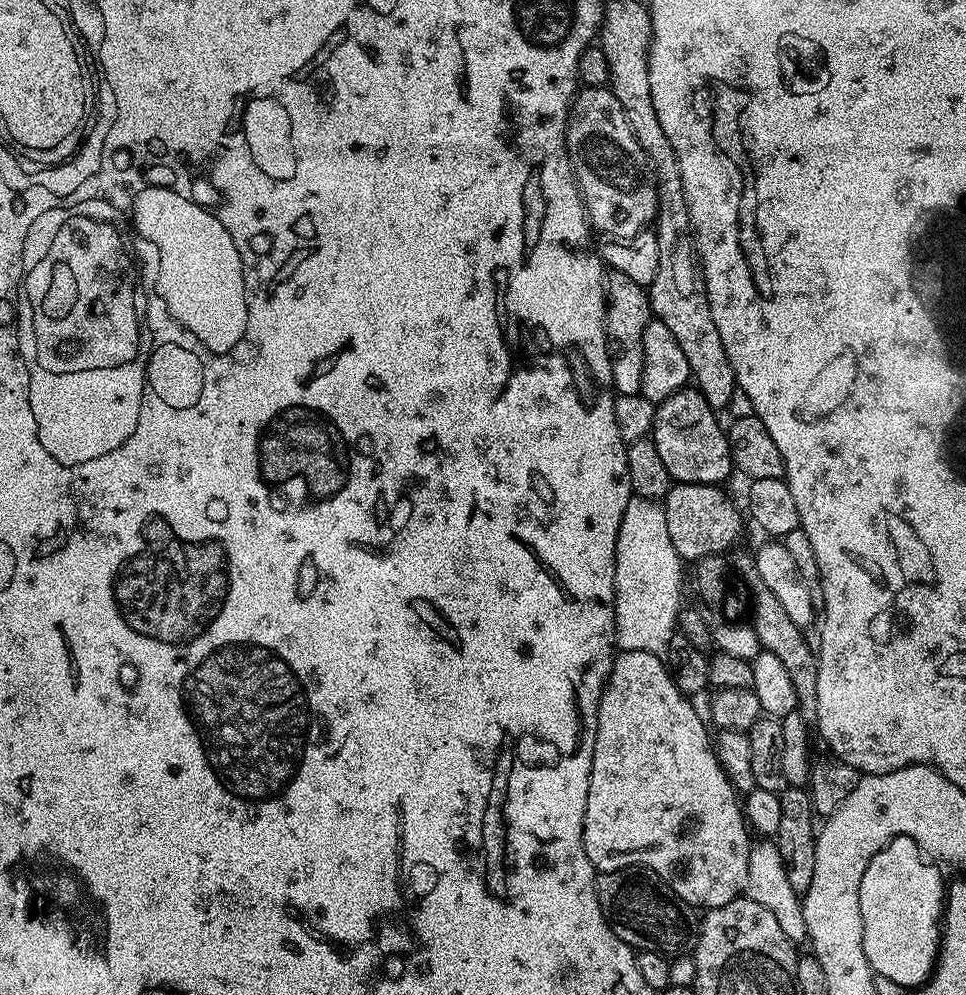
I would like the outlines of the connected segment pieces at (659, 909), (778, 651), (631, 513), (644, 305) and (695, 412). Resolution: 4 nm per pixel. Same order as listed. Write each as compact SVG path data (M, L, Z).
M639 864L629 868L619 868L599 873L596 877L596 893L602 914L612 925L614 934L631 944L636 950L654 950L666 957L686 956L695 949L698 935L698 912L691 906L685 906L676 897L676 891L652 868Z
M751 551L735 553L736 564L734 560L734 568L740 571L740 576L746 583L752 587L752 618L750 618L750 625L757 632L758 642L763 651L774 654L782 662L782 666L786 666L786 674L790 678L790 683L794 686L794 694L796 695L796 707L801 714L804 715L805 721L812 722L816 719L816 707L818 706L818 666L816 661L818 659L817 653L808 645L808 640L804 637L805 631L797 626L795 622L791 621L786 615L786 610L779 604L778 598L774 598L774 594L770 594L770 586L766 586L766 582L762 582L762 578L758 578L758 566L756 565L756 557Z
M633 495L618 526L614 554L614 644L620 652L646 650L659 657L667 653L682 611L682 567L680 555L674 550L674 542L670 542L663 507L657 501Z
M609 271L606 276L606 331L613 345L624 347L624 356L612 361L612 387L619 395L638 396L644 369L644 331L653 319L648 289L643 284L626 278L626 274Z
M692 386L670 394L656 405L650 439L675 483L720 486L728 475L733 475L728 434L723 427L716 425L716 416L703 394Z

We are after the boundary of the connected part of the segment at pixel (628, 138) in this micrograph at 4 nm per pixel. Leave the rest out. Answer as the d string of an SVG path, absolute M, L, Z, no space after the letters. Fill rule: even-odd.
M584 86L577 91L572 111L568 114L568 127L564 130L564 146L588 214L588 223L597 233L605 232L603 235L608 238L633 236L645 231L655 221L656 173L652 171L642 146L638 146L638 138L634 138L634 130L630 130L628 115L622 110L622 102L614 98L611 87Z

